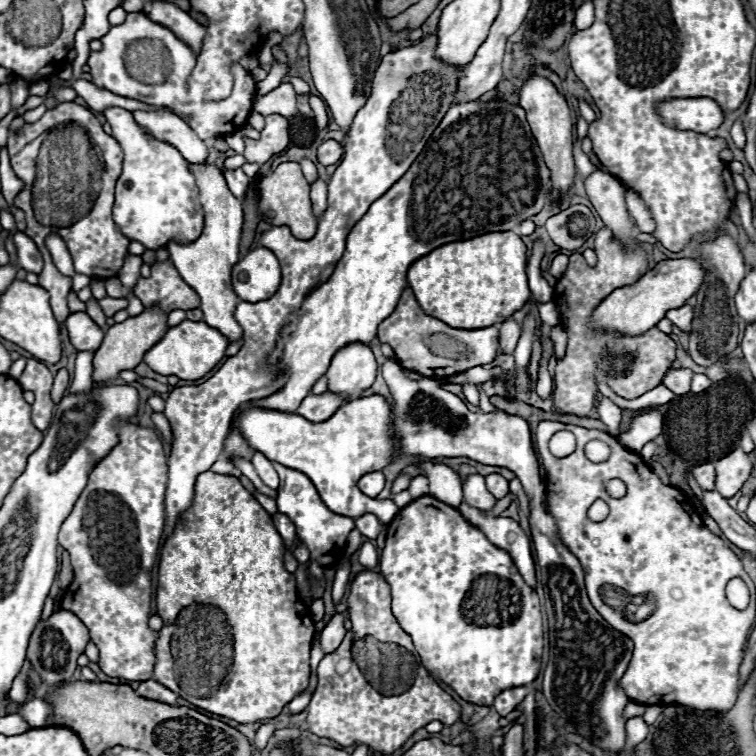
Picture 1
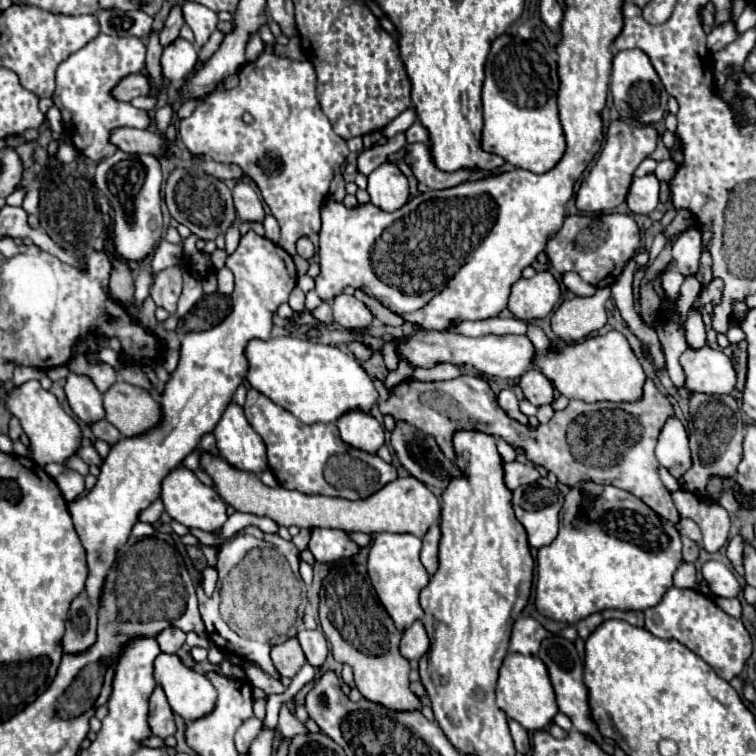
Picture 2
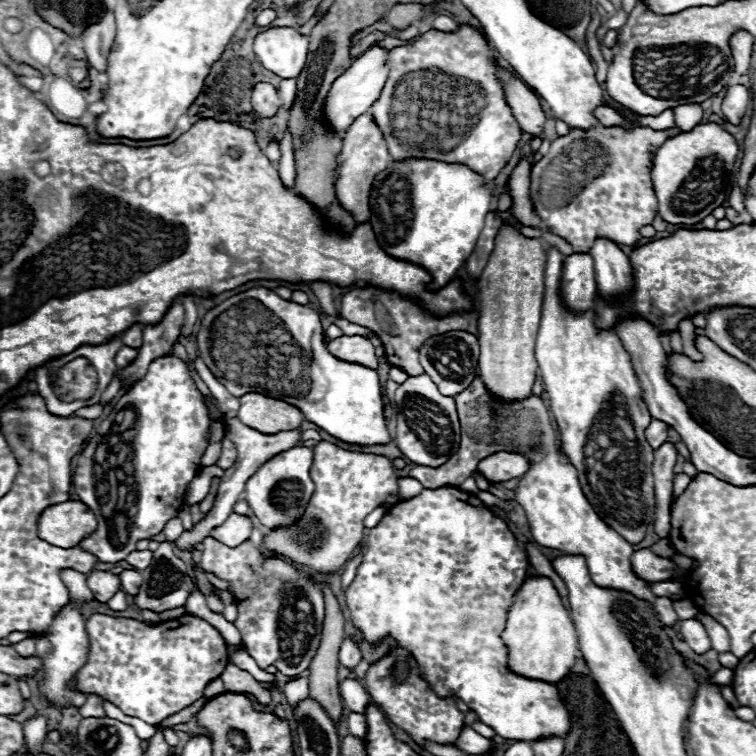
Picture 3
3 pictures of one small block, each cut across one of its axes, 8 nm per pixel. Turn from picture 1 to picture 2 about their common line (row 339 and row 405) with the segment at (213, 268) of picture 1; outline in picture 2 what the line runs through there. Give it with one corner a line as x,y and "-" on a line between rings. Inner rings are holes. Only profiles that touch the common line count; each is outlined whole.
230,402
214,428
220,456
238,470
260,474
268,468
266,446
248,424
242,406

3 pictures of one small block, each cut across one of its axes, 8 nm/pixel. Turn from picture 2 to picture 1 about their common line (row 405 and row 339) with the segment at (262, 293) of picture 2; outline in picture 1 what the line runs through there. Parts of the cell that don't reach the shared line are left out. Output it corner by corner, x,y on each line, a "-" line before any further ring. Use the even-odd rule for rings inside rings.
184,320
178,326
170,328
160,342
156,342
144,356
144,362
162,376
178,376
182,380
198,380
208,374
222,358
228,348
228,338
222,336
216,328
210,328
206,322

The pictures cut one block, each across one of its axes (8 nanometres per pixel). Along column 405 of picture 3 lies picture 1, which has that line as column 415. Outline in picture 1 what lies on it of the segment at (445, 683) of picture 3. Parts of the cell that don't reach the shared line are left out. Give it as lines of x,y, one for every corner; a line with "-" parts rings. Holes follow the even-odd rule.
432,496
416,498
402,508
388,524
380,570
392,588
392,612
410,634
422,664
458,692
462,700
490,706
502,688
536,680
542,660
542,612
538,596
522,580
510,554
490,544
456,508
-
482,572
510,576
522,588
522,616
510,628
470,628
470,624
462,624
458,604
462,604
470,580
482,576

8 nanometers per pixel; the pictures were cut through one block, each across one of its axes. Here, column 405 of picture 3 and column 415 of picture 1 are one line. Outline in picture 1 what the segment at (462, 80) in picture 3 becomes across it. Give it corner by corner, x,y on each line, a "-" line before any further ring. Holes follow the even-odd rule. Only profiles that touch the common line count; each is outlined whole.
428,34
420,44
390,52
382,58
372,78
370,96
356,112
348,130
342,162
328,182
328,208
318,222
316,236
310,240
298,240
286,226
274,226
262,234
260,246
272,250
280,260
282,284
278,292
268,300
238,302
234,318
244,330
244,346
240,352
230,356
204,384
180,386
170,392
164,410
172,428
172,452
168,458
170,478
166,488
168,532
174,530
178,516
190,508
196,476
210,470
218,460
234,410
248,400
270,396
286,382
284,376
274,378
272,368
266,364
266,358
280,336
280,328
286,324
288,316
302,306
304,296
330,278
344,254
350,228
366,214
374,200
408,172
410,164
422,152
430,134
448,112
462,68
438,62
434,58
434,48
436,34

